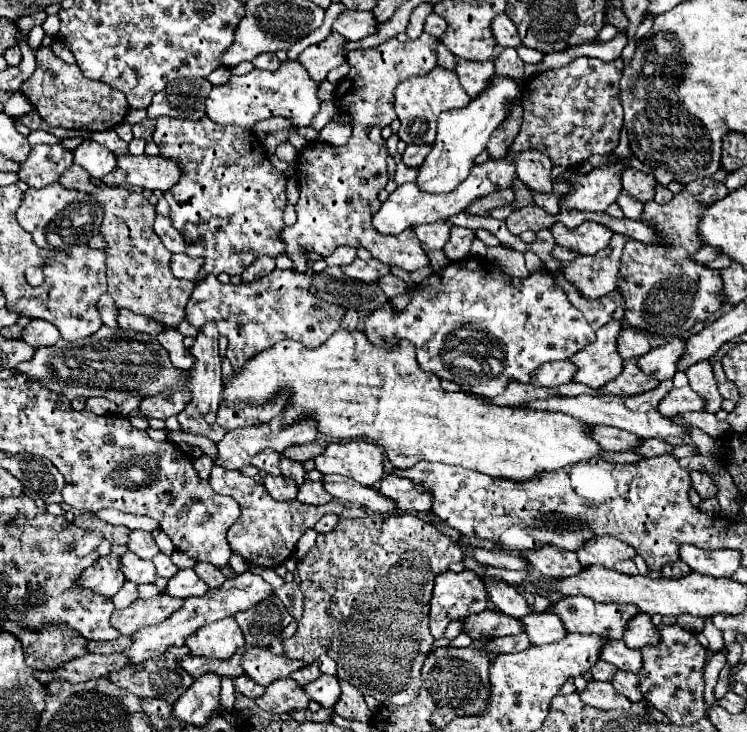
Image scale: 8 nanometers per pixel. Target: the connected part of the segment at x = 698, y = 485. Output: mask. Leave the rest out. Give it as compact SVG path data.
M692 470L692 472L690 472L690 478L692 478L694 490L696 490L702 498L714 498L714 496L718 494L718 486L716 486L716 482L710 478L708 472Z

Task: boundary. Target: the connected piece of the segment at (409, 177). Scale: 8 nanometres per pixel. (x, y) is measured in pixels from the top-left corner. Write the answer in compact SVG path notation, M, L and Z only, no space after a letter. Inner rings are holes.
M398 162L398 166L396 166L396 174L394 174L394 180L396 180L398 186L404 184L404 182L416 182L416 172L418 172L418 168L412 170L410 166L404 166L404 162Z

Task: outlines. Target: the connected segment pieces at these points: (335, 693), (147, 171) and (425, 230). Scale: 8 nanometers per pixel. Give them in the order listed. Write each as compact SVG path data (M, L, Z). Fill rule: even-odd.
M322 674L318 680L304 686L304 690L310 700L316 700L324 708L332 708L340 700L340 682L336 676Z
M118 156L118 166L102 178L108 186L140 186L148 190L170 190L180 180L182 168L164 156Z
M432 222L424 226L416 226L416 236L422 242L424 252L430 258L430 264L434 270L444 270L448 264L442 248L450 238L450 226L446 222Z

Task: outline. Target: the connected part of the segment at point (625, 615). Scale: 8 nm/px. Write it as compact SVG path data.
M564 598L556 604L552 610L556 612L568 632L578 632L578 634L600 634L608 636L612 640L622 640L624 636L624 626L640 614L636 606L624 606L624 604L598 604L592 602L592 598Z

